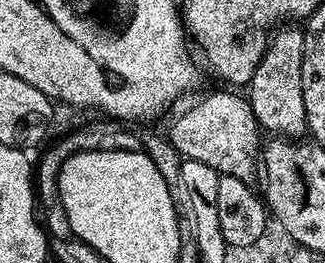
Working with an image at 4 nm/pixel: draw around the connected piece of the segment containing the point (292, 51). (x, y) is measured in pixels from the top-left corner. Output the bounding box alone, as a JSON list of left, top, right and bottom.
[248,28,308,139]

